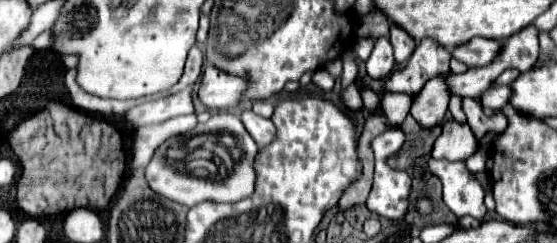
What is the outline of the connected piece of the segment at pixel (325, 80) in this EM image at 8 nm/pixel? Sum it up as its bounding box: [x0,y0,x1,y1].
[312,68,335,92]

